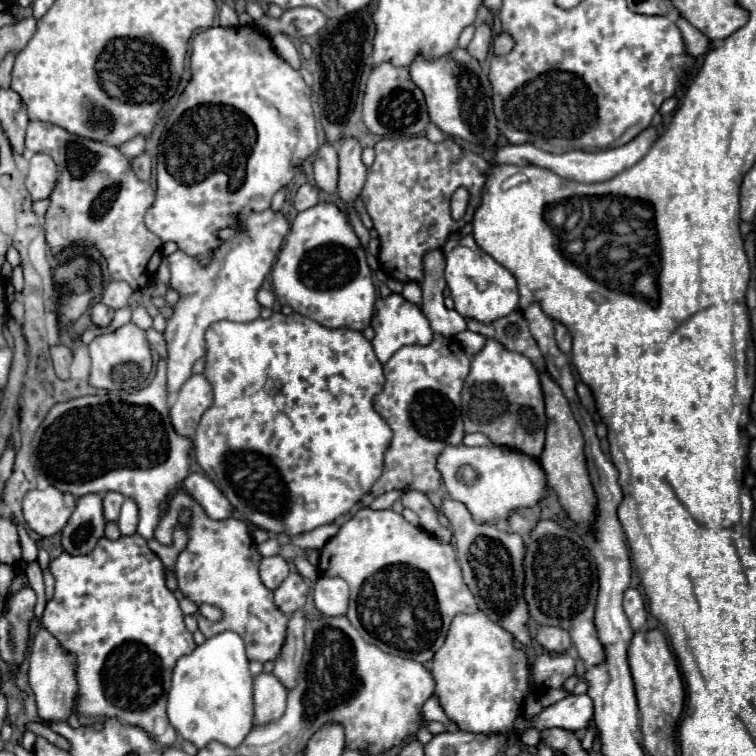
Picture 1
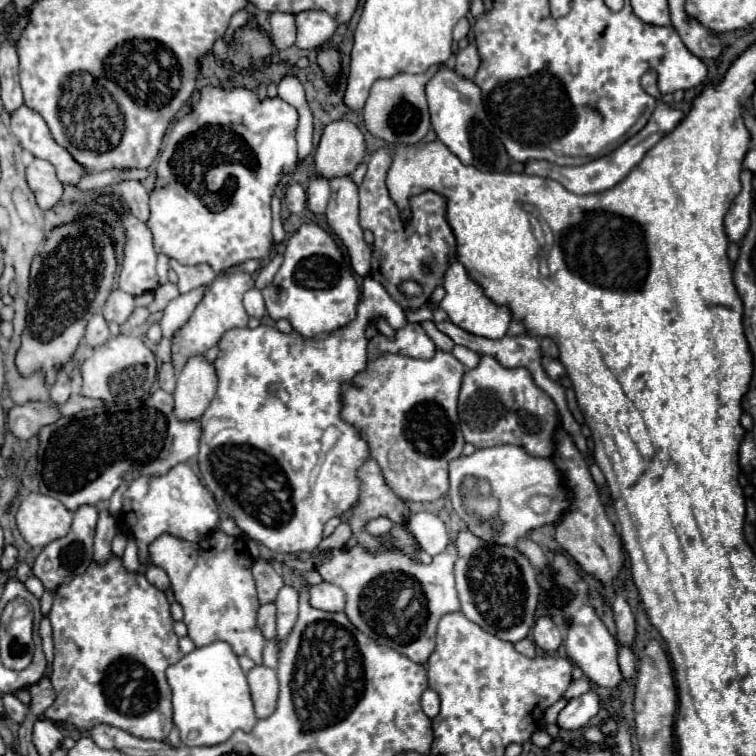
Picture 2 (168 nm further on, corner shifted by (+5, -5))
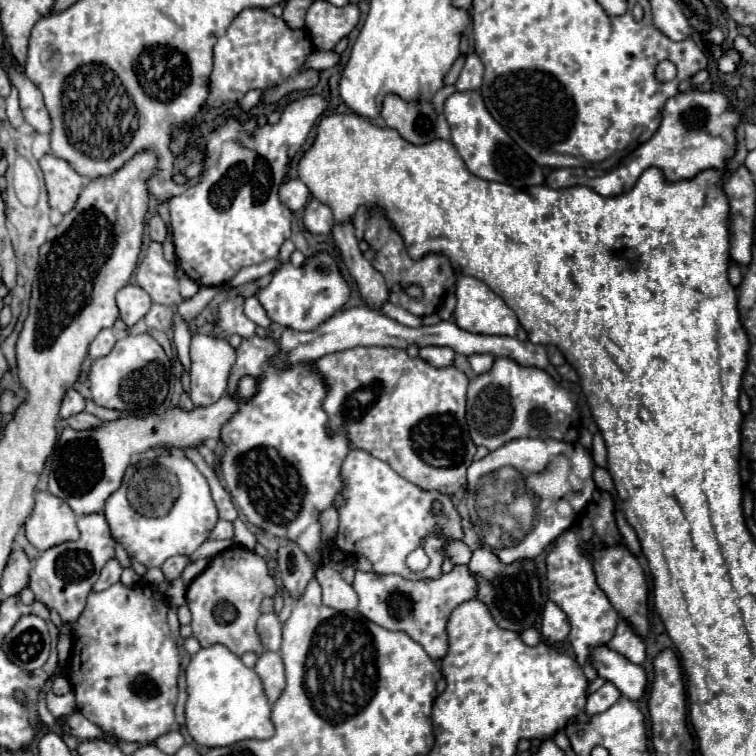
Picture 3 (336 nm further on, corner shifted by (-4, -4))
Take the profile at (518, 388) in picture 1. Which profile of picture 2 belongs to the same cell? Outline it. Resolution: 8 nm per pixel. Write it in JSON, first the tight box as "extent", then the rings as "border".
{"extent":[459,355,557,457],"border":[[[481,355],[479,365],[465,371],[459,393],[459,423],[465,441],[475,447],[519,445],[533,457],[549,457],[557,421],[553,399],[533,383],[527,369],[507,369],[495,357]]]}

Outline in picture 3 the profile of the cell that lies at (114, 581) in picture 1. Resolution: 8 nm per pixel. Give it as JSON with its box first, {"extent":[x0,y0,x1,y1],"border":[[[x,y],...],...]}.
{"extent":[72,582,180,744],"border":[[[118,582],[104,592],[98,594],[90,592],[82,616],[72,624],[74,634],[72,654],[78,654],[74,662],[80,668],[80,672],[72,676],[76,708],[92,724],[102,728],[108,736],[116,736],[126,742],[148,744],[160,738],[162,734],[180,728],[174,720],[180,654],[170,636],[166,614],[168,614],[166,596],[160,594],[156,588],[152,586],[126,588],[124,584]]]}

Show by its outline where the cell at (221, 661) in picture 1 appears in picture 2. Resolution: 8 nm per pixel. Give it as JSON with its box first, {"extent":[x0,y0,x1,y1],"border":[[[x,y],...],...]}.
{"extent":[167,641,257,745],"border":[[[225,641],[197,647],[185,655],[167,669],[167,681],[173,691],[173,723],[181,733],[183,745],[217,745],[227,741],[233,731],[251,731],[257,723],[247,677]]]}

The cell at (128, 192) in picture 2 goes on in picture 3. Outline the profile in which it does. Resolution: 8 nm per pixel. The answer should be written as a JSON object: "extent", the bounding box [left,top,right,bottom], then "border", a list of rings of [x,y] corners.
{"extent":[148,216,166,244],"border":[[[154,216],[154,218],[148,222],[148,226],[150,226],[150,240],[164,244],[164,240],[166,240],[166,226],[164,226],[162,218],[160,218],[160,216]]]}

